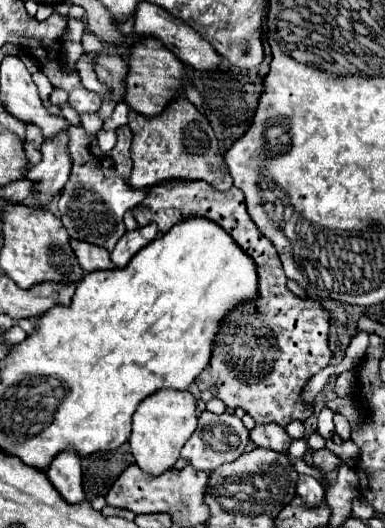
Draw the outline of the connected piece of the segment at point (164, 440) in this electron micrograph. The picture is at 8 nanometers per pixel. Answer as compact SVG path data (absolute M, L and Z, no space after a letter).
M161 389L147 399L143 399L133 415L133 431L129 445L135 457L135 463L149 475L161 475L175 465L179 459L181 447L197 429L197 399L189 391Z

